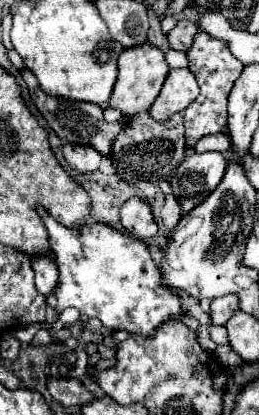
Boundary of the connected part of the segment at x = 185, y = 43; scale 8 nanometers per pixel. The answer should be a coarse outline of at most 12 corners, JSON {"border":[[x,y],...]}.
{"border":[[179,20],[169,32],[169,46],[187,52],[199,32],[191,20]]}

